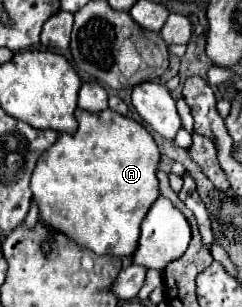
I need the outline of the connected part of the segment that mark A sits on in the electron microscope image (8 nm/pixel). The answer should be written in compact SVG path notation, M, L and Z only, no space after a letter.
M76 110L78 130L76 134L60 134L58 142L42 154L38 166L34 168L30 190L32 200L40 210L40 220L44 226L64 234L76 246L88 248L94 254L110 254L118 258L130 258L138 248L140 224L148 208L158 198L158 178L156 168L160 162L160 152L150 132L128 116L104 110L102 114L90 114Z

